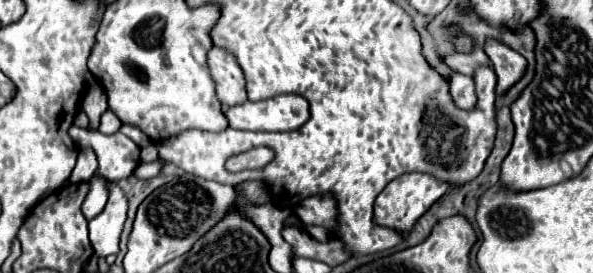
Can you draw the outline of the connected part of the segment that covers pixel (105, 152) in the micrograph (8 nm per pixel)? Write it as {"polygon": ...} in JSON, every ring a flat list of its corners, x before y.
{"polygon":[[73,124,68,133,79,147,95,150,99,160,97,172,111,182,131,176,140,163,140,147,120,132,105,136,98,130,88,131]]}

